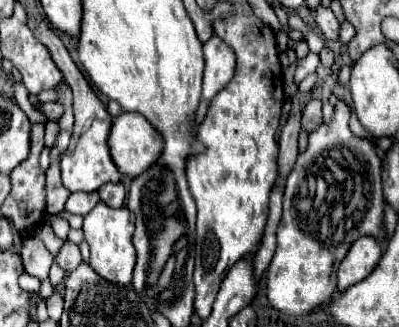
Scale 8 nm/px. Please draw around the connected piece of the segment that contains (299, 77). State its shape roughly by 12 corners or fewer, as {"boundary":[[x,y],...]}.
{"boundary":[[309,52],[299,60],[294,72],[299,84],[307,74],[315,72],[319,54]]}

